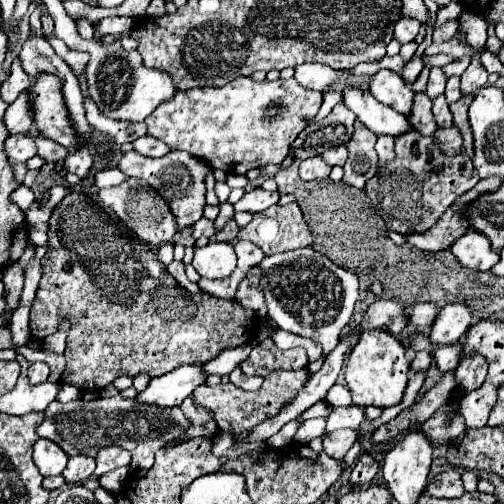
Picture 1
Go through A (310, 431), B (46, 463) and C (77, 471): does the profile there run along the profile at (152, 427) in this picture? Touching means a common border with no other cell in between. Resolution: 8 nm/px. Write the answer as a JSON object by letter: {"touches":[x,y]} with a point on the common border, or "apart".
{"A":"apart","B":{"touches":[56,445]},"C":{"touches":[83,455]}}

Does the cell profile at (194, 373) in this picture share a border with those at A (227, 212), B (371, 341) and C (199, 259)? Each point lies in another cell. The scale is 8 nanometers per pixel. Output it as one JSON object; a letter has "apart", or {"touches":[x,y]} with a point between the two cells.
{"A":"apart","B":"apart","C":"apart"}

